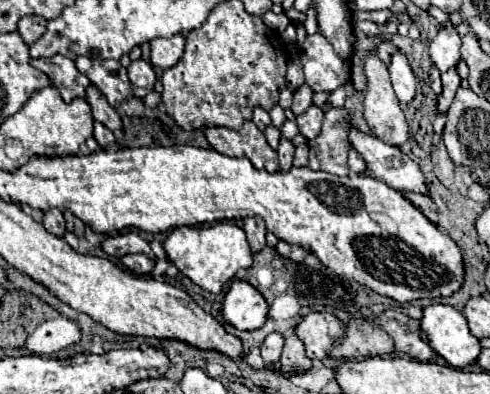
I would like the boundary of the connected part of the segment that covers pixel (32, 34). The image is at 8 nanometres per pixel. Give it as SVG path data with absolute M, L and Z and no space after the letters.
M22 17L18 21L16 31L20 33L20 37L26 45L32 45L40 37L40 33L44 33L44 25L46 25L46 19L42 19L42 17Z

